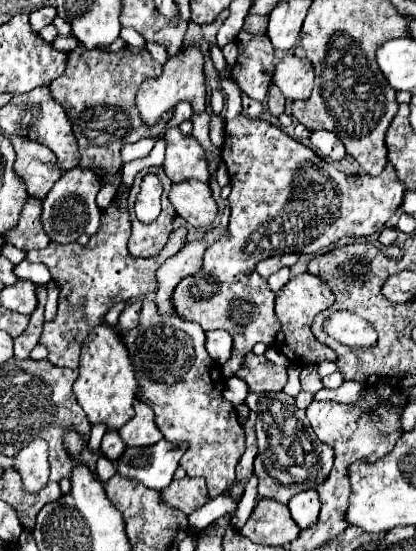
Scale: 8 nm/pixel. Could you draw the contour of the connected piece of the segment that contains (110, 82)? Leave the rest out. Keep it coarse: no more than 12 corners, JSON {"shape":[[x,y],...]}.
{"shape":[[146,50],[68,52],[50,92],[66,108],[80,166],[100,178],[120,148],[158,136],[136,92],[160,74]]}

